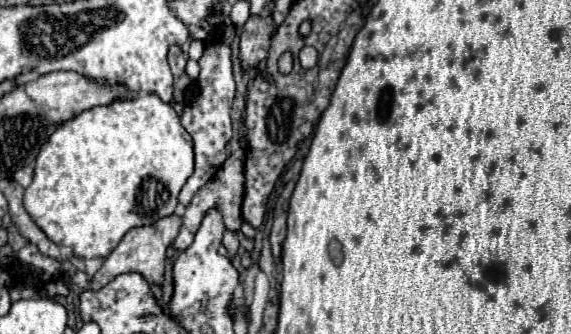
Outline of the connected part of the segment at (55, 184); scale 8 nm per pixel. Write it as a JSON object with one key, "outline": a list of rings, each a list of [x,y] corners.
{"outline":[[[155,94],[151,96],[135,96],[131,100],[123,100],[123,102],[113,102],[109,106],[97,106],[91,108],[87,112],[81,112],[79,116],[63,122],[51,136],[49,140],[41,146],[39,156],[37,156],[37,166],[35,166],[35,174],[33,174],[33,182],[31,186],[25,190],[25,210],[29,212],[29,216],[37,222],[37,226],[47,234],[47,238],[51,242],[55,242],[57,246],[69,246],[73,248],[75,256],[79,258],[107,258],[109,252],[113,252],[113,248],[121,242],[121,238],[125,236],[125,232],[139,228],[139,226],[149,226],[155,224],[157,220],[171,216],[177,208],[177,196],[183,188],[183,184],[187,182],[187,178],[193,174],[193,142],[191,136],[185,132],[185,128],[179,122],[177,112],[161,102]]]}

